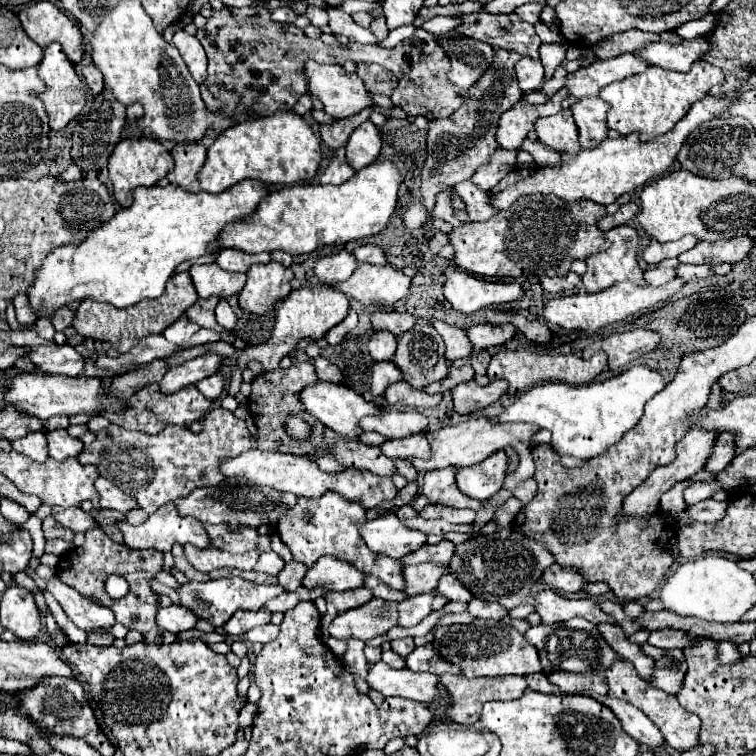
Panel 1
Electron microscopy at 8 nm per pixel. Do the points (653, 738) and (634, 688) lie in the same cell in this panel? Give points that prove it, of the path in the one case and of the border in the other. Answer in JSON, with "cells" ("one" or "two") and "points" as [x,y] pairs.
{"cells":"two","points":[[608,695],[614,699],[626,700],[629,704],[641,710],[643,714],[646,714],[647,718],[652,720],[663,733],[667,746]]}

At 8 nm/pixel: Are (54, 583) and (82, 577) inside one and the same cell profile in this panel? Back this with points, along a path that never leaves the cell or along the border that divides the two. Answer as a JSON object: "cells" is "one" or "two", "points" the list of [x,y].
{"cells":"two","points":[[56,575],[61,582],[71,586],[71,588],[83,594],[86,598],[92,598],[94,602],[110,608],[115,613],[116,622]]}

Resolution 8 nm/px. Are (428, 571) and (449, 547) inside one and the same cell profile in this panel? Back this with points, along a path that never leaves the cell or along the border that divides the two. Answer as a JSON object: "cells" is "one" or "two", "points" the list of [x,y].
{"cells":"two","points":[[404,567],[415,564],[422,564],[423,562],[436,562],[437,564],[449,565]]}

